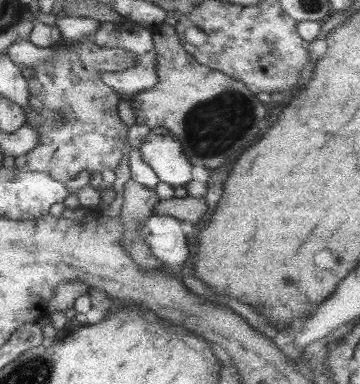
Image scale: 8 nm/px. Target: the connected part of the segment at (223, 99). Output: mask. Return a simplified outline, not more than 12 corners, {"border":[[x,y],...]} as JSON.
{"border":[[153,35],[159,84],[126,96],[195,166],[257,143],[267,106],[191,56]]}

